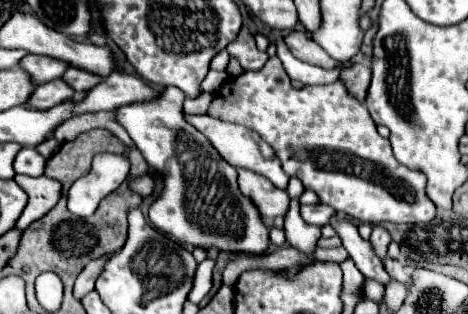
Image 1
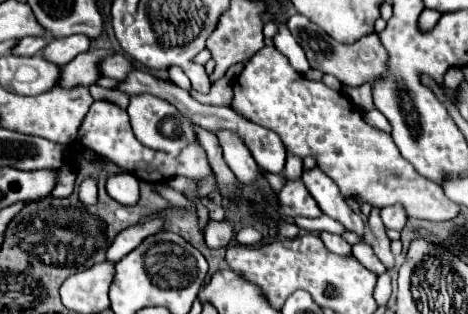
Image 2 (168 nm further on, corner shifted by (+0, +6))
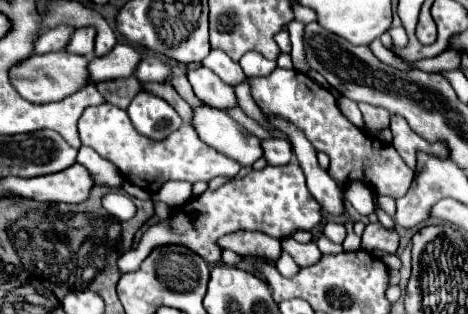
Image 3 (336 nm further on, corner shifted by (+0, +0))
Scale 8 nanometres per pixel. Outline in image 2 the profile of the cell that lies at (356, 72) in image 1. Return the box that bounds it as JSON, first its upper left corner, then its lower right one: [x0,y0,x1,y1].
[343,82,373,112]

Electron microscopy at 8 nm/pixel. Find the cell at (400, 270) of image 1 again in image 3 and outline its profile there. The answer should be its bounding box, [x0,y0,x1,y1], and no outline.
[361,222,399,254]

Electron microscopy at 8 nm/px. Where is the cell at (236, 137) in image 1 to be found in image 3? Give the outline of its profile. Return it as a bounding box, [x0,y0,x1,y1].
[261,138,293,166]

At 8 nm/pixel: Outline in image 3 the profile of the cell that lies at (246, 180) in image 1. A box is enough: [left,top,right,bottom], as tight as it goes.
[191,104,263,166]

